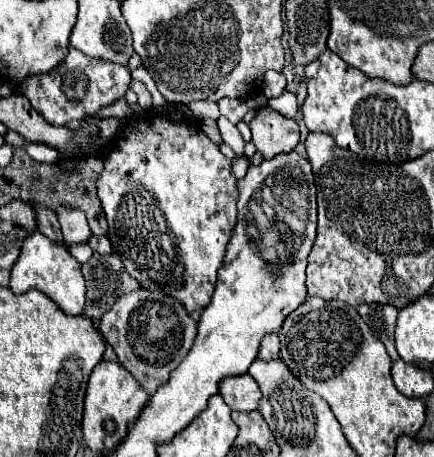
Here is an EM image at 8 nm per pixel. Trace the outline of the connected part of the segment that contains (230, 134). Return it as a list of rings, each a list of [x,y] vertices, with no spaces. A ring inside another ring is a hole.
[[[222,116],[218,118],[218,128],[220,128],[220,134],[222,134],[222,142],[226,142],[236,154],[244,154],[244,140],[242,140],[238,128]]]

